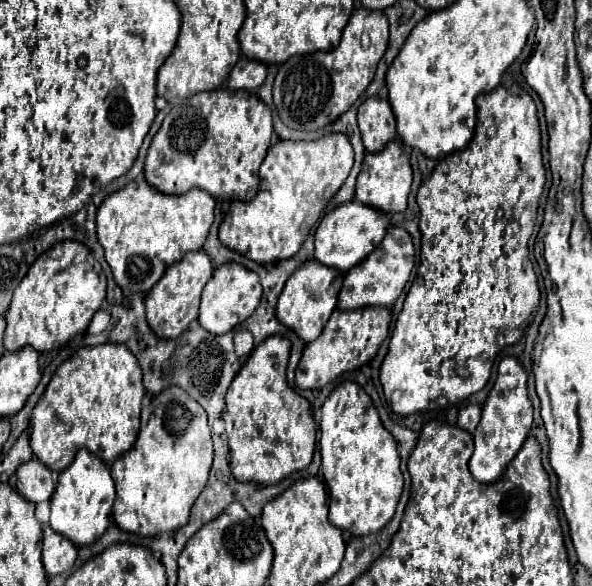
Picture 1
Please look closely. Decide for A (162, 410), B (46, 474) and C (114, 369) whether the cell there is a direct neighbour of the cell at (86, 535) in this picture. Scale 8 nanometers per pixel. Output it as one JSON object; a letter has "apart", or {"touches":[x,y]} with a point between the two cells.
{"A":{"touches":[115,492]},"B":{"touches":[54,487]},"C":{"touches":[90,452]}}

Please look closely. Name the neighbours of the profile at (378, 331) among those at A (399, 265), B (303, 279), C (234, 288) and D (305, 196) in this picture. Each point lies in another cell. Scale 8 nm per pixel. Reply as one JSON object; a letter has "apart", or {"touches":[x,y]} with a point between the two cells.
{"A":{"touches":[363,307]},"B":{"touches":[322,329]},"C":"apart","D":"apart"}

